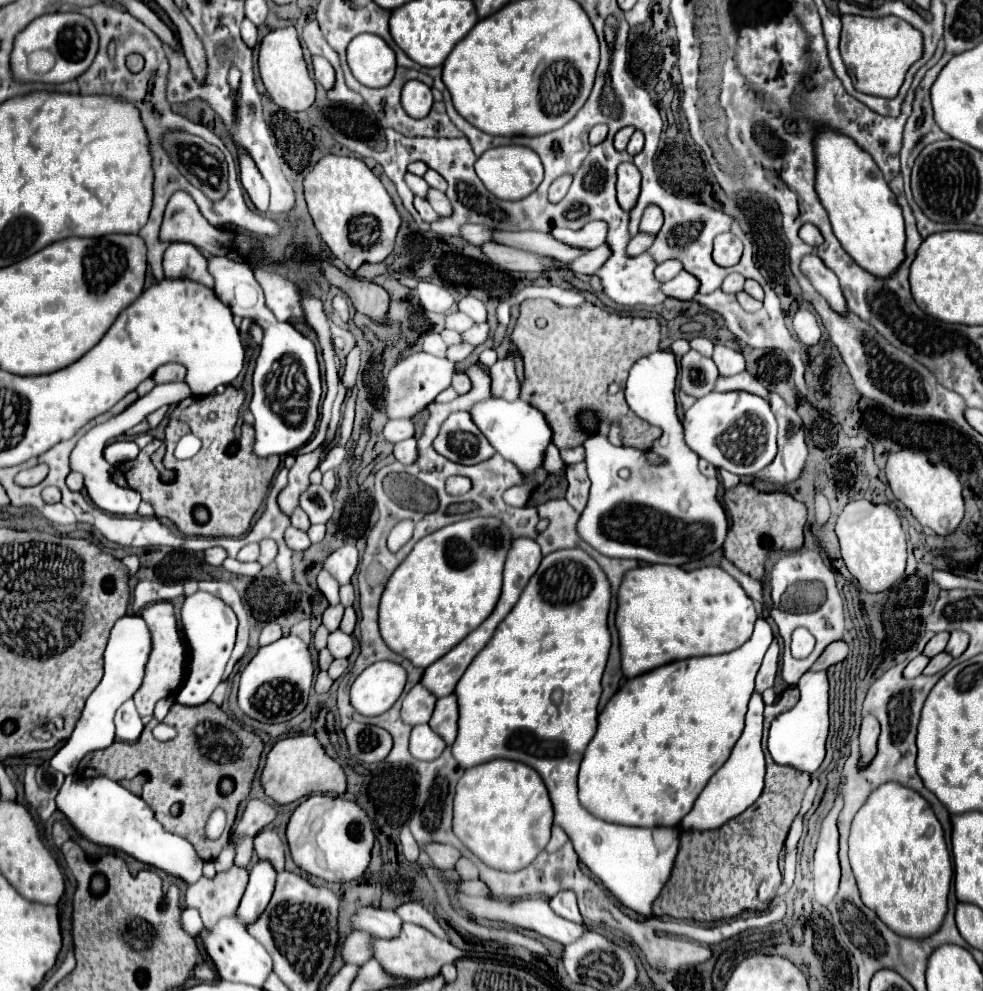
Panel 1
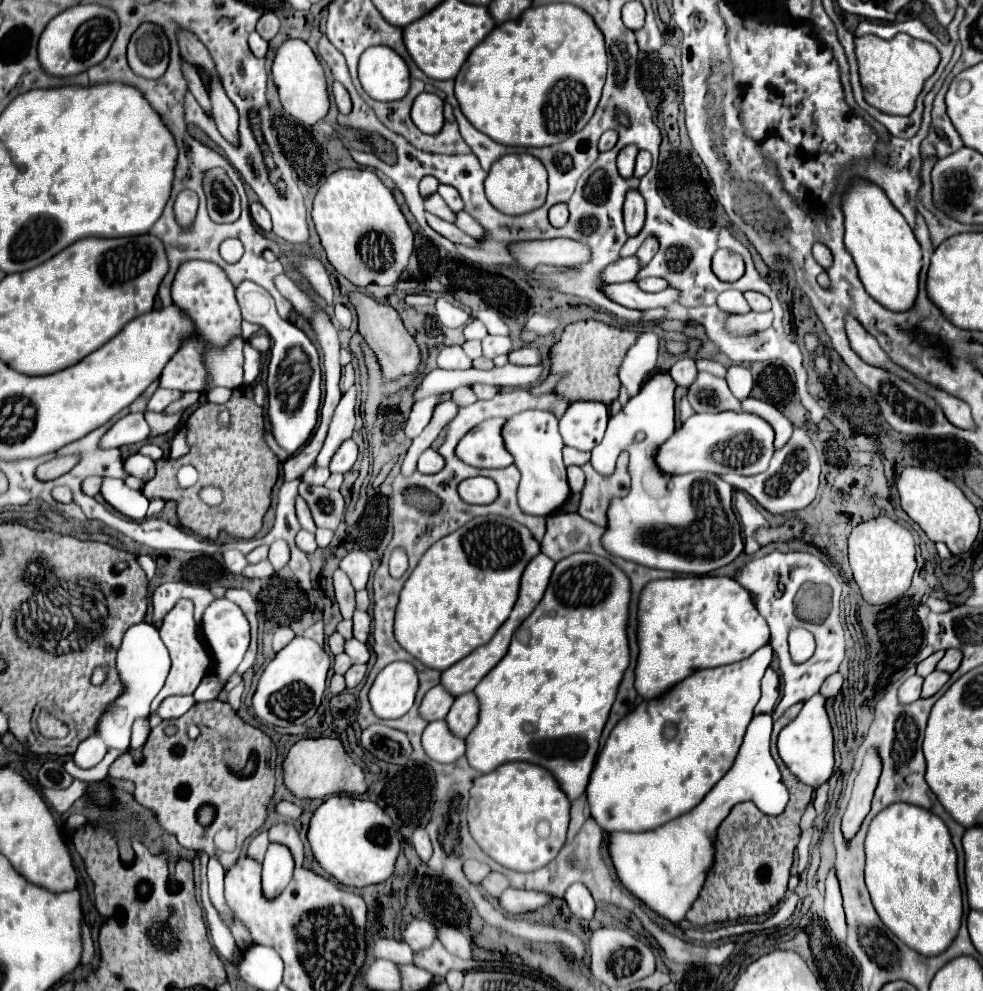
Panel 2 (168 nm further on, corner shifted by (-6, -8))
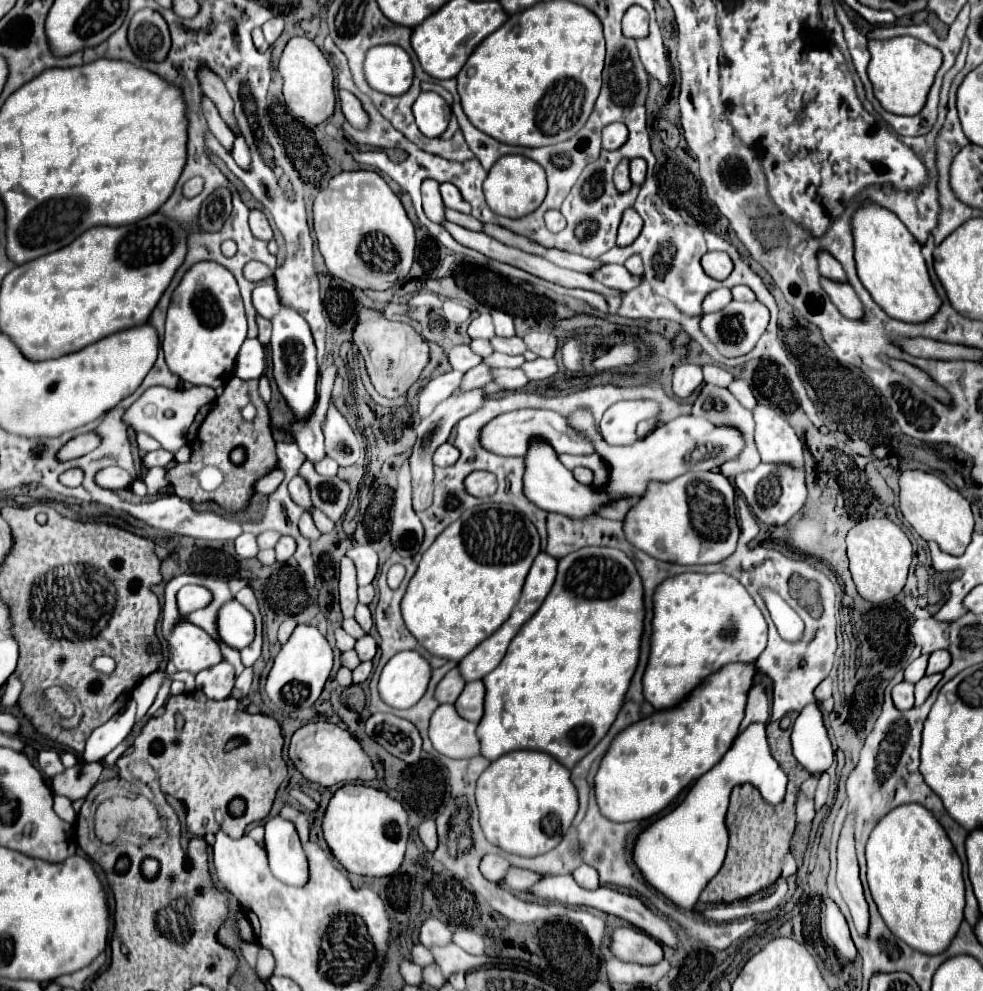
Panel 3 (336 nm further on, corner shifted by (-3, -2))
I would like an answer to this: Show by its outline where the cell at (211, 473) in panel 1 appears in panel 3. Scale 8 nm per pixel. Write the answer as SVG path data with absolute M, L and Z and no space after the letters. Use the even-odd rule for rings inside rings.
M233 376L225 384L225 392L217 398L217 402L211 404L209 412L205 414L205 420L201 422L201 426L197 430L197 438L191 442L191 460L185 464L187 464L187 470L181 470L181 468L167 470L167 482L173 486L173 490L179 498L195 502L195 504L213 500L223 510L229 508L229 510L225 510L229 514L233 514L235 510L239 510L239 514L247 510L247 506L255 494L255 488L253 488L255 482L261 480L263 476L267 476L277 466L269 412L267 412L267 404L261 400L261 396L257 392L257 380L241 380L241 378ZM247 404L253 404L257 408L257 414L253 420L245 420L241 416L241 410ZM237 446L245 448L245 452L247 452L245 462L239 466L235 466L229 460L229 452ZM205 466L217 466L223 472L223 484L213 492L205 492L197 480L197 472Z

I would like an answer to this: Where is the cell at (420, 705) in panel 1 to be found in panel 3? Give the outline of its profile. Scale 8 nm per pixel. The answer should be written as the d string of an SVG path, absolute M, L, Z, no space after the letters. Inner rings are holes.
M453 668L437 684L437 688L435 688L435 700L439 704L453 704L457 700L457 696L461 694L463 686L465 686L465 680L459 676L459 670Z

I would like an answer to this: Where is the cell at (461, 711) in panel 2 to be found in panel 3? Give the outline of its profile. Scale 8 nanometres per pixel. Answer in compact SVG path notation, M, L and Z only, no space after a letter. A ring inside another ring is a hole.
M481 680L467 682L461 696L455 702L455 710L461 714L461 718L469 722L479 722L483 716L483 696L485 696L485 686Z

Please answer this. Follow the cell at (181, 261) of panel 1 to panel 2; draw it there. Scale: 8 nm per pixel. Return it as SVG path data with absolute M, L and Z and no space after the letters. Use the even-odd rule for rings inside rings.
M190 260L180 266L172 284L172 300L174 300L174 306L178 306L180 312L190 316L190 320L194 322L194 334L184 338L184 342L180 344L180 350L166 364L160 376L160 388L180 390L180 392L188 392L188 390L202 392L208 386L208 372L204 364L206 350L224 348L224 344L242 336L242 328L240 328L242 314L234 292L236 292L236 286L228 280L226 272L218 264Z

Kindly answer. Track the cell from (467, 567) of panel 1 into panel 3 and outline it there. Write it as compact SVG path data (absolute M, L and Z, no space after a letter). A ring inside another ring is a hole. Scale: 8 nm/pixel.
M483 504L469 508L435 538L431 548L423 554L415 576L409 580L407 592L401 600L401 614L407 630L429 654L459 662L509 618L537 554L539 534L533 522L515 510L515 506Z

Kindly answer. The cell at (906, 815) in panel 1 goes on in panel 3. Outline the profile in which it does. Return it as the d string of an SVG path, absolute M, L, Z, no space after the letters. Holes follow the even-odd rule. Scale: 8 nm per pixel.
M921 804L897 806L877 822L865 856L869 890L887 928L917 952L943 952L957 934L965 908L961 860L943 826Z

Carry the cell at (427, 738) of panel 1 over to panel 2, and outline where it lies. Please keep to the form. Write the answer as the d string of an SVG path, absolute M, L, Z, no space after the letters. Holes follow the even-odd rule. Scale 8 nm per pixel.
M446 720L430 722L426 726L422 734L422 746L426 754L440 764L452 764L466 754L466 740L454 736Z

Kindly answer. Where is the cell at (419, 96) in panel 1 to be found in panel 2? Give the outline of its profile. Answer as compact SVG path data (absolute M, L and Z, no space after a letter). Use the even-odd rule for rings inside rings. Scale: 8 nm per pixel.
M422 92L412 106L412 120L424 134L438 134L444 126L444 102L436 94Z

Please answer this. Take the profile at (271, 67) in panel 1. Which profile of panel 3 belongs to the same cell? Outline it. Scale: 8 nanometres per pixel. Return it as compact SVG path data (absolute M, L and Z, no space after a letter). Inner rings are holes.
M297 36L291 38L279 58L277 66L283 76L283 96L285 104L303 120L319 124L325 122L335 110L335 94L333 94L333 70L321 50L313 44L313 40Z

